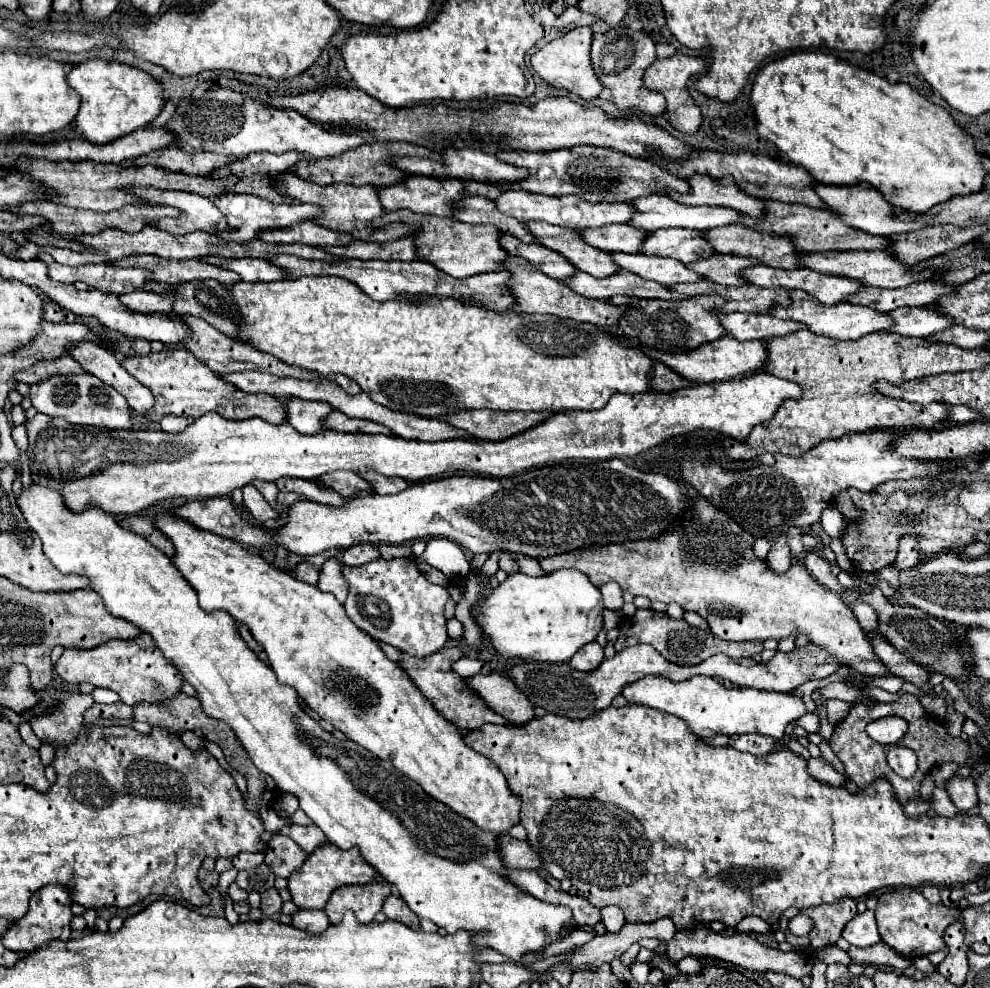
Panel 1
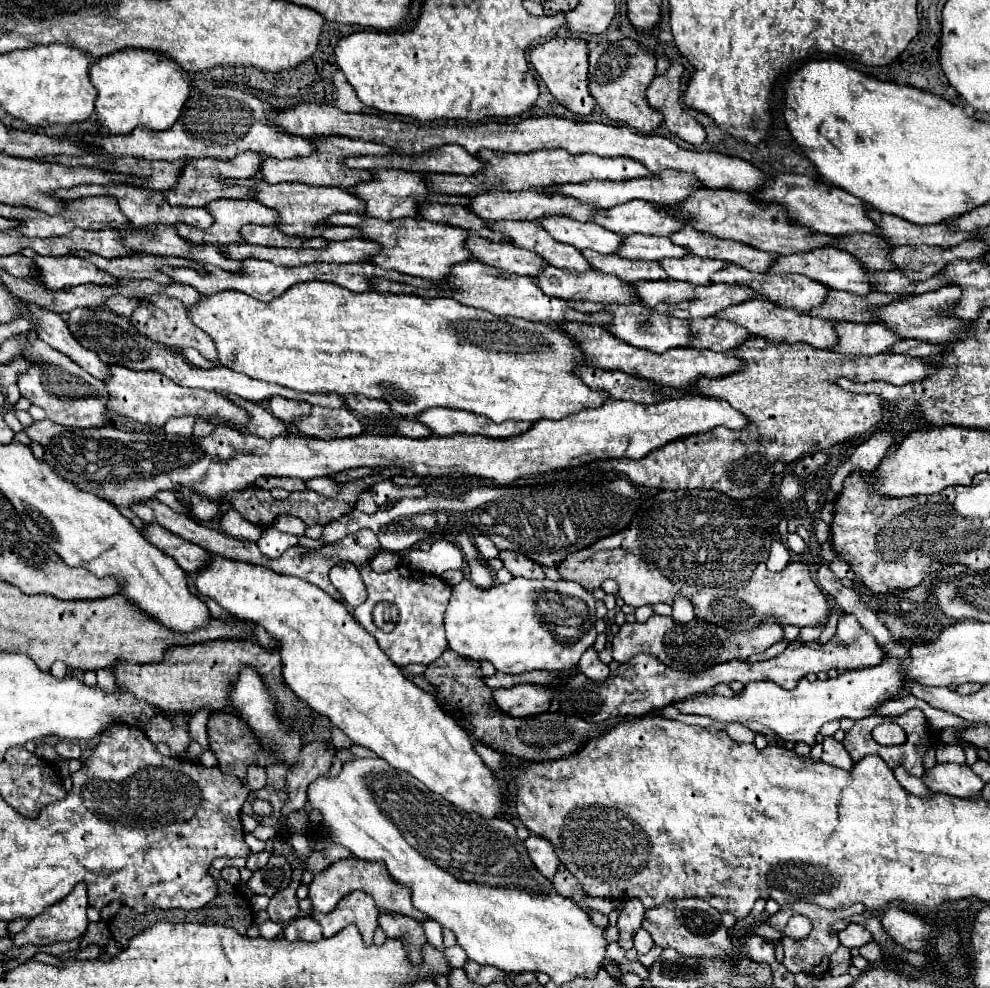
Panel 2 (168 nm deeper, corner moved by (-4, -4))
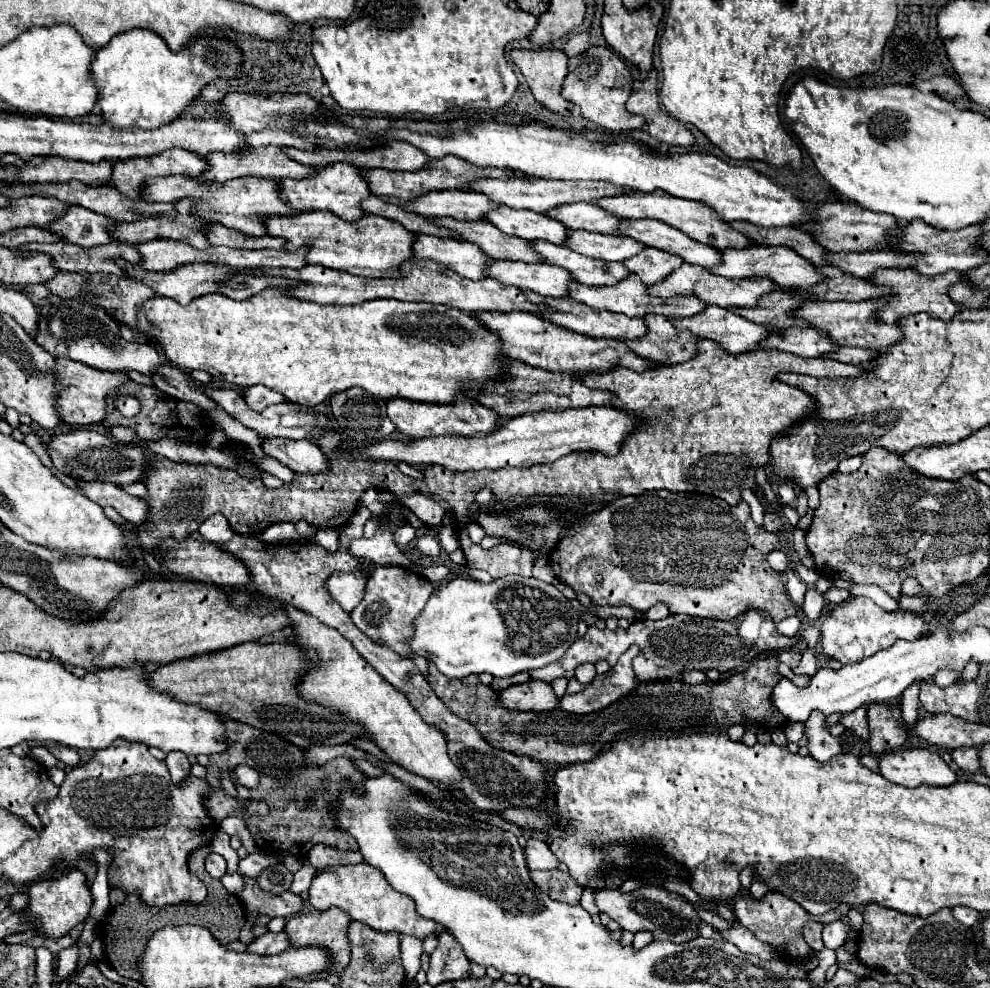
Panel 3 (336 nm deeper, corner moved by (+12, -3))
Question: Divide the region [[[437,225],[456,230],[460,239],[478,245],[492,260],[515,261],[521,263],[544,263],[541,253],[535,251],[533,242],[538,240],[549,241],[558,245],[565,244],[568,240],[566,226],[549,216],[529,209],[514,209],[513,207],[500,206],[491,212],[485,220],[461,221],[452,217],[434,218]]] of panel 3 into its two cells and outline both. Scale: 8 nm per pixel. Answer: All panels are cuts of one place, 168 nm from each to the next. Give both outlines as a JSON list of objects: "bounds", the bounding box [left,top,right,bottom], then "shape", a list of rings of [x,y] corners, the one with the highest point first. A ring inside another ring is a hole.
[{"bounds":[486,206,569,245],"shape":[[[500,206],[495,212],[491,212],[486,220],[507,235],[514,235],[527,241],[545,240],[561,245],[568,240],[569,230],[560,221],[549,214],[540,214],[529,209]]]},{"bounds":[434,217,544,263],"shape":[[[452,217],[434,218],[437,225],[456,230],[460,239],[478,245],[492,260],[521,263],[544,263],[541,253],[535,251],[532,241],[507,235],[488,220],[461,221]]]}]

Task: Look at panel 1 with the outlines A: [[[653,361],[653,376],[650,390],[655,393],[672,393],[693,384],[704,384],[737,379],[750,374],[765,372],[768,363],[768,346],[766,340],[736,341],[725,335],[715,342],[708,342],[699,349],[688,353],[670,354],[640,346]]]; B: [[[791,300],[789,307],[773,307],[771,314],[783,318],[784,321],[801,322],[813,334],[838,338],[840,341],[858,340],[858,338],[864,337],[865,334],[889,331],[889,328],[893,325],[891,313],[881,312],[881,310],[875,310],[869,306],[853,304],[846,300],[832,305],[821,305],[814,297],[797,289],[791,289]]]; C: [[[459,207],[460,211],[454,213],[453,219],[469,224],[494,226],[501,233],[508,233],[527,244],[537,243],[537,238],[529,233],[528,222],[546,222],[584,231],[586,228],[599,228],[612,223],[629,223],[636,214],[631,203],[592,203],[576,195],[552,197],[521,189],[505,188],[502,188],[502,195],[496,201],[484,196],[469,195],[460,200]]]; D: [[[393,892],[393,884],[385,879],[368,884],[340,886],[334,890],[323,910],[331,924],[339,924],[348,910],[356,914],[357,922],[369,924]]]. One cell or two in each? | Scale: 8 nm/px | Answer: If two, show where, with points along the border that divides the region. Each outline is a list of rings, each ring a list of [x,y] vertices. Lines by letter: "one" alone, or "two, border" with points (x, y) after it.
A: two, border (654, 360), (662, 361), (694, 382)
B: one
C: two, border (496, 201), (495, 205), (503, 213), (526, 223)
D: one

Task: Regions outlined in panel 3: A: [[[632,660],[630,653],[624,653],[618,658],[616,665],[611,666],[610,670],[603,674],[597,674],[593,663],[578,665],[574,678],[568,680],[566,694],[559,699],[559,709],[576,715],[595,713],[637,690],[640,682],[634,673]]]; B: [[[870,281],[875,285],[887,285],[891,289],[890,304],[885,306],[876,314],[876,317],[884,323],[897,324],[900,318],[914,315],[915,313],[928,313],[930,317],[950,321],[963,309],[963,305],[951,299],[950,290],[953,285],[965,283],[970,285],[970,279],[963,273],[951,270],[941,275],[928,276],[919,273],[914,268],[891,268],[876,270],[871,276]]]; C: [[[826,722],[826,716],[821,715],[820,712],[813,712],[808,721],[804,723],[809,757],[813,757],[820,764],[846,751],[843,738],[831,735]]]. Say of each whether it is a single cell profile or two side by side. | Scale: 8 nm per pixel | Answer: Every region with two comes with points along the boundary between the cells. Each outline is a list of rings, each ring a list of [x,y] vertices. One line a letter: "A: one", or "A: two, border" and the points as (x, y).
A: two, border (597, 674), (585, 684), (574, 678)
B: one
C: one

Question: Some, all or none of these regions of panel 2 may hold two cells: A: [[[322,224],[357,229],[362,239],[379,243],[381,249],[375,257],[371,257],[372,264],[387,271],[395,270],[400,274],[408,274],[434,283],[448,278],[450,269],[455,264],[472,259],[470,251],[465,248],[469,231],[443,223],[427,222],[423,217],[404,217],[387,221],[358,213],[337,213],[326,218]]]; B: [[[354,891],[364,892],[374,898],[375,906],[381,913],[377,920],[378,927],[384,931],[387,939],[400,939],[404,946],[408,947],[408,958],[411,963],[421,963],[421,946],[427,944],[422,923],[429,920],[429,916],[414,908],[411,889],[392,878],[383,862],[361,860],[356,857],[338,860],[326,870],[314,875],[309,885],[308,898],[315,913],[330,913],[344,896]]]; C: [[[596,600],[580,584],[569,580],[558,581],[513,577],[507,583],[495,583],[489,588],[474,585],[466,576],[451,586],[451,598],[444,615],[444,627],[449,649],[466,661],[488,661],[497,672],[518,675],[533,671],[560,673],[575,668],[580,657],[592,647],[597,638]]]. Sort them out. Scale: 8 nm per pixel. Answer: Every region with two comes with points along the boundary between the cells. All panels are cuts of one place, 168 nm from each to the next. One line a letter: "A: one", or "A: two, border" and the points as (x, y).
A: one
B: two, border (381, 913), (383, 911), (399, 913), (421, 923)
C: one

